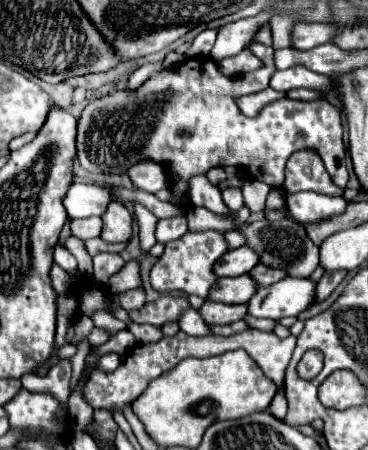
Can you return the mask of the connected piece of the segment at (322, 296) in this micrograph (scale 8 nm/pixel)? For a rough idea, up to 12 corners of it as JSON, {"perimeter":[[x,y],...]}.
{"perimeter":[[324,272],[316,290],[326,300],[348,272]]}

